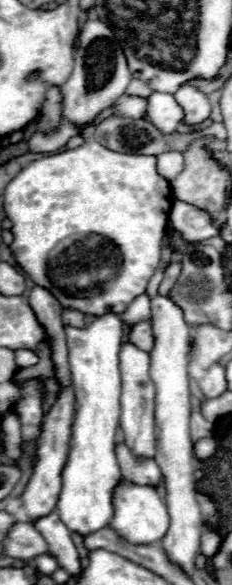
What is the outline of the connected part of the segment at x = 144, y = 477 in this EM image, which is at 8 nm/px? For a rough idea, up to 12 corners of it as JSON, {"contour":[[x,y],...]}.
{"contour":[[125,443],[117,445],[117,463],[127,481],[159,485],[153,459],[133,457]]}

